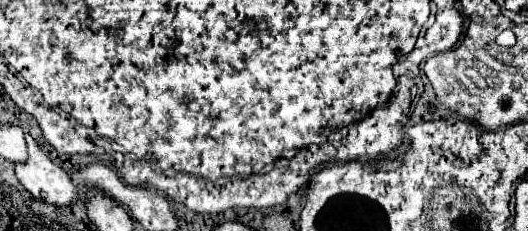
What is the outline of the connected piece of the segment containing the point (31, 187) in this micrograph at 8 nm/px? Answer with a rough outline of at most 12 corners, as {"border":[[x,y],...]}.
{"border":[[26,135],[28,161],[16,163],[18,181],[56,207],[78,201],[68,173]]}

